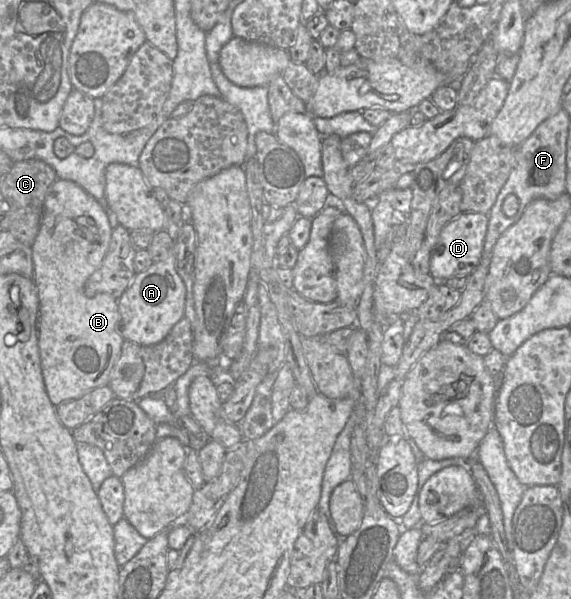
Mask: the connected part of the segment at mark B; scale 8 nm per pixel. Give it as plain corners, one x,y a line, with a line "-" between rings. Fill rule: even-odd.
57,179
48,188
43,203
42,219
39,232
33,245
31,246
31,253
34,265
34,274
32,280
37,288
39,298
38,347
40,352
41,369
47,394
55,406
66,401
81,399
96,388
108,386
110,373
121,355
122,345
125,340
120,333
118,299
106,293
98,293
94,296
88,296
85,293
85,284
87,280
99,269
107,252
112,230
113,227
111,226
109,220
109,211
106,209
105,204
101,204
77,183
64,179

